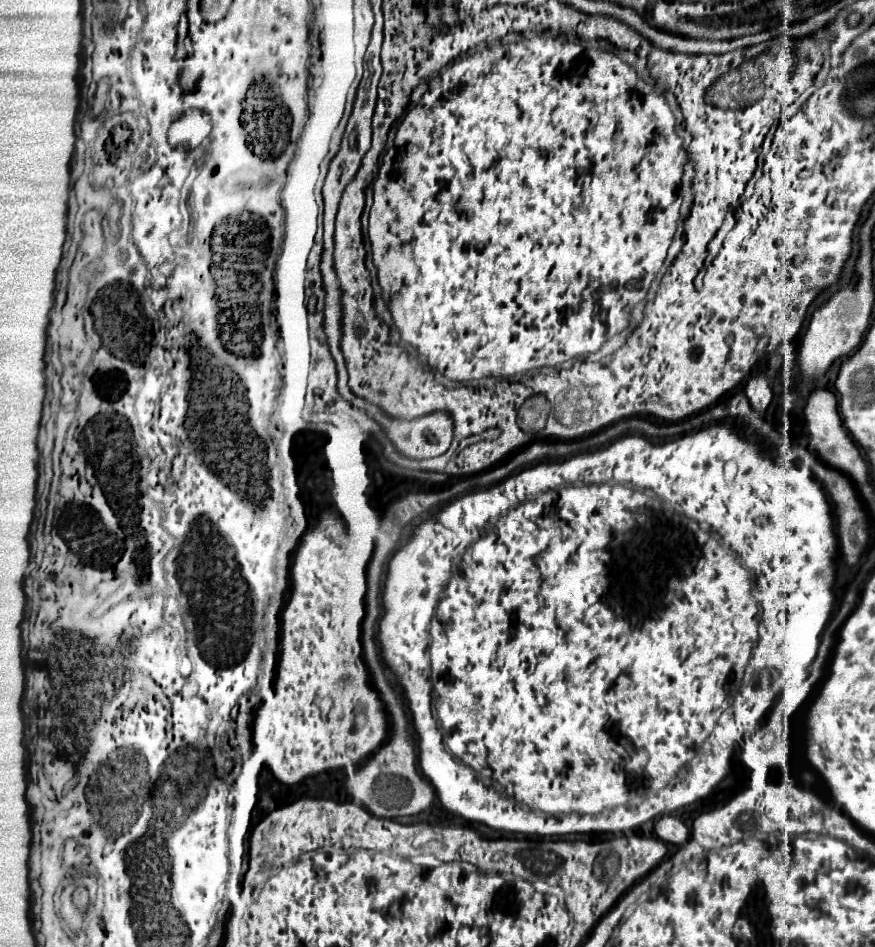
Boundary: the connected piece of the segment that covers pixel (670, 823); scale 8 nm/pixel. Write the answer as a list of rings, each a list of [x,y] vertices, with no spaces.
[[[672,815],[660,817],[660,819],[656,821],[656,825],[654,825],[654,831],[656,831],[656,835],[658,835],[662,841],[674,843],[674,845],[684,845],[684,843],[688,841],[688,837],[690,837],[688,827],[686,827],[680,819],[676,819],[676,817],[672,817]]]

